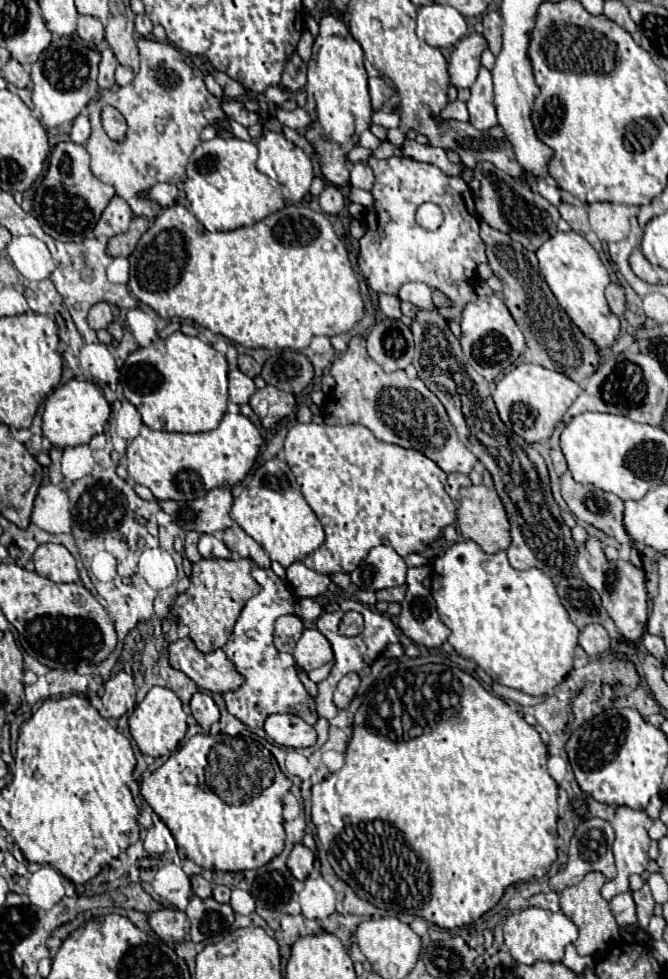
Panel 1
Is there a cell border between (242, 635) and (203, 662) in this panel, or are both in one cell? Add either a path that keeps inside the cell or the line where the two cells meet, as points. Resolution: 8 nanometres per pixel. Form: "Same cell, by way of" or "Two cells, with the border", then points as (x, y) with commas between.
Two cells, with the border (223, 648), (227, 657), (235, 664), (237, 671), (245, 678), (245, 682), (241, 685), (240, 689), (224, 694)

